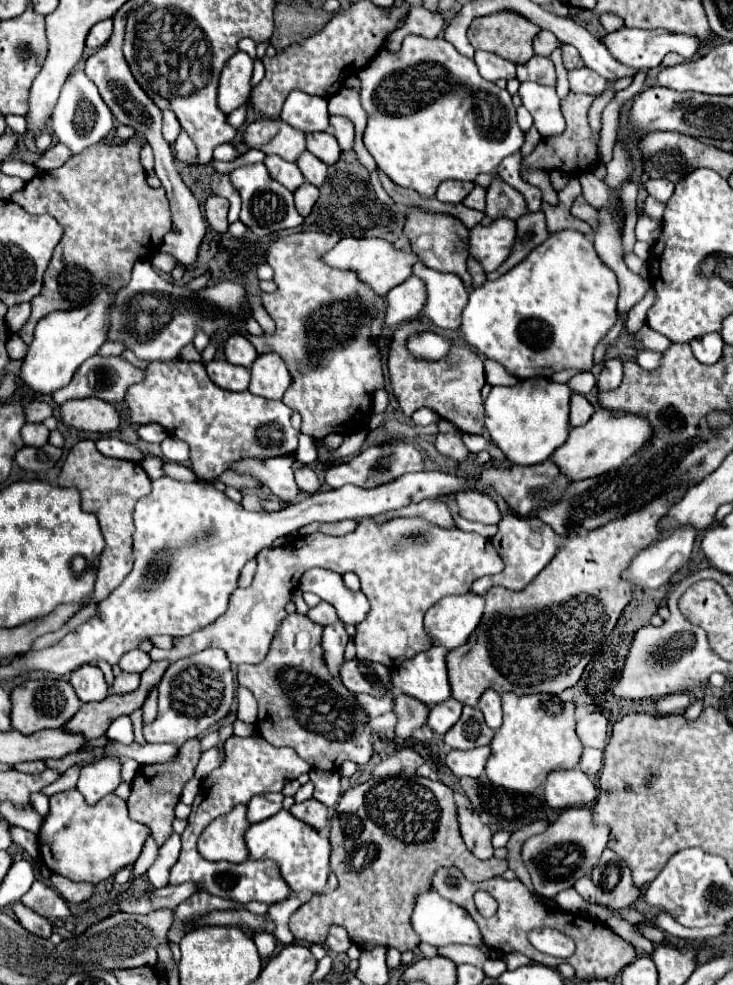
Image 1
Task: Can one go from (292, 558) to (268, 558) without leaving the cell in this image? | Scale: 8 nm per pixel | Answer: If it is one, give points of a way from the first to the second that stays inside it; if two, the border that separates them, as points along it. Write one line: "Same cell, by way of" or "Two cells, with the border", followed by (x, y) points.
Same cell, by way of (280, 557)

